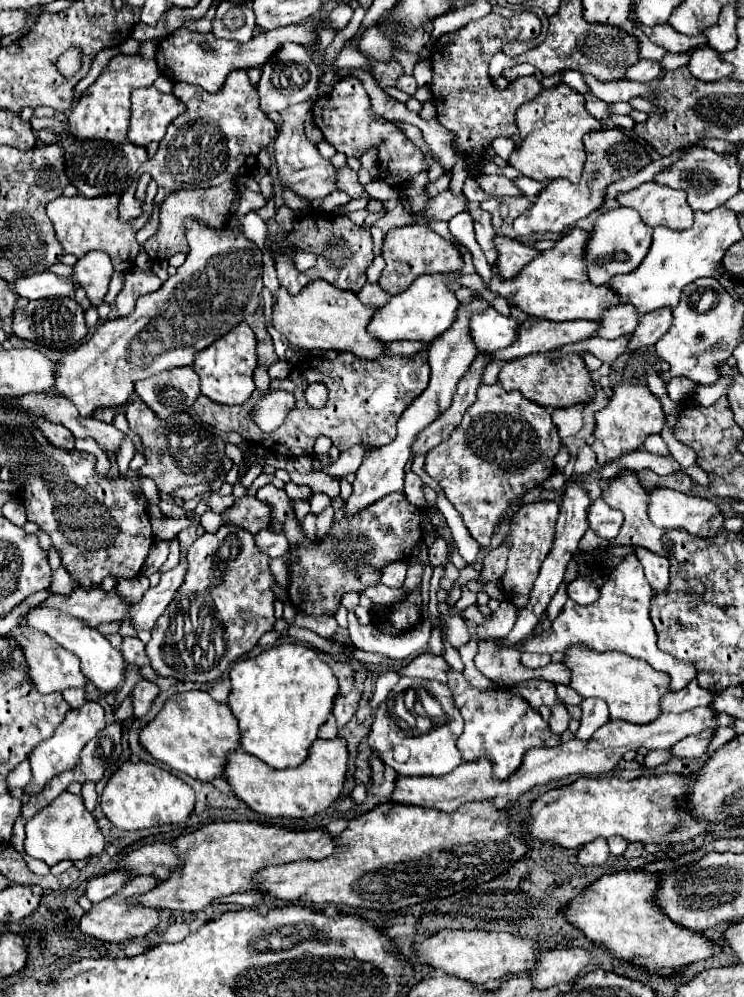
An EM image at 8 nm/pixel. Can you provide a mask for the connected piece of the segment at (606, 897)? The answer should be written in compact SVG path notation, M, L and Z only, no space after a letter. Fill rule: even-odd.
M621 871L605 875L595 881L589 891L583 891L583 895L575 897L567 905L563 917L581 929L587 939L607 947L619 959L653 971L663 967L679 969L721 953L721 947L715 941L707 939L699 931L689 931L687 927L673 923L663 911L659 911L655 901L659 879L661 877L657 873L645 871Z

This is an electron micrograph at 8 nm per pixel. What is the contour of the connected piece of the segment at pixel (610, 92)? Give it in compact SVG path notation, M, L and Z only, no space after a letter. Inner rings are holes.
M585 75L583 77L587 87L591 89L591 93L605 101L605 103L617 103L617 101L629 101L631 97L649 97L649 87L647 85L641 85L641 83L635 83L635 81L607 81L607 83L601 83L597 81L595 77L591 75Z

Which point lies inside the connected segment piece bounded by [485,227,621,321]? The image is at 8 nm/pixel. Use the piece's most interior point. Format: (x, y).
(554, 286)

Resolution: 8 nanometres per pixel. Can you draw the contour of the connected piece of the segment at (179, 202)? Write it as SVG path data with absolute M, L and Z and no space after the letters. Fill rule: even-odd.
M233 181L223 183L219 187L209 187L209 189L191 189L191 191L175 191L171 193L163 203L161 203L161 213L159 213L159 229L155 231L153 237L149 237L143 247L147 255L153 261L169 261L175 253L187 253L187 237L185 237L185 219L201 219L205 225L217 229L223 227L229 217L231 217L231 203L237 197L237 187Z

